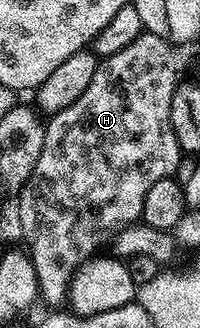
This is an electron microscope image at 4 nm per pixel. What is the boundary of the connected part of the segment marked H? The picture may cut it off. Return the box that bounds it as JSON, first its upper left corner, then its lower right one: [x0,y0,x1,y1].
[16,31,182,307]

